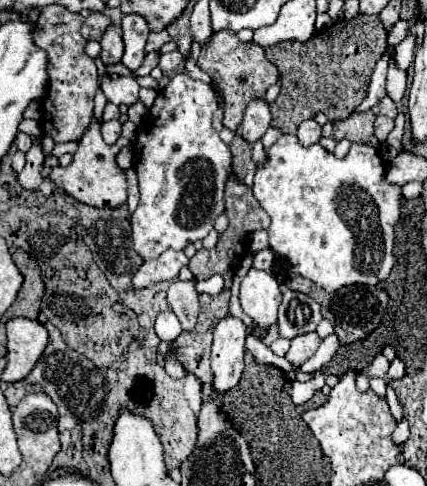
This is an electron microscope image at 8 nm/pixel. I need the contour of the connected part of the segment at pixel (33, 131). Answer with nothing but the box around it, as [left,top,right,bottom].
[18,119,43,144]

